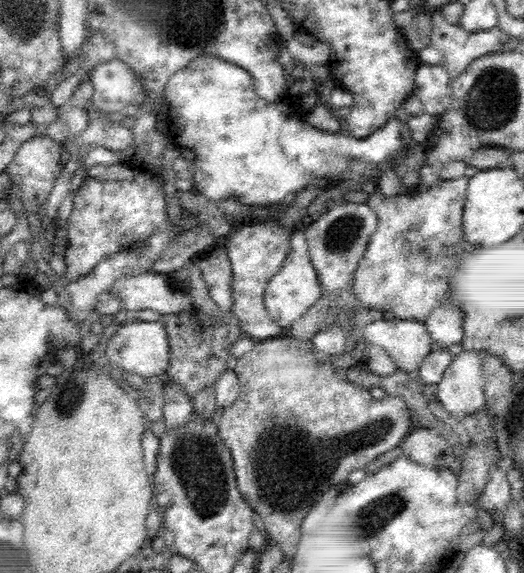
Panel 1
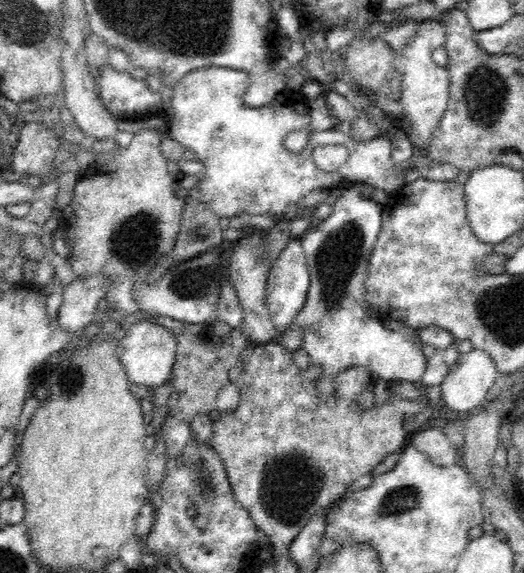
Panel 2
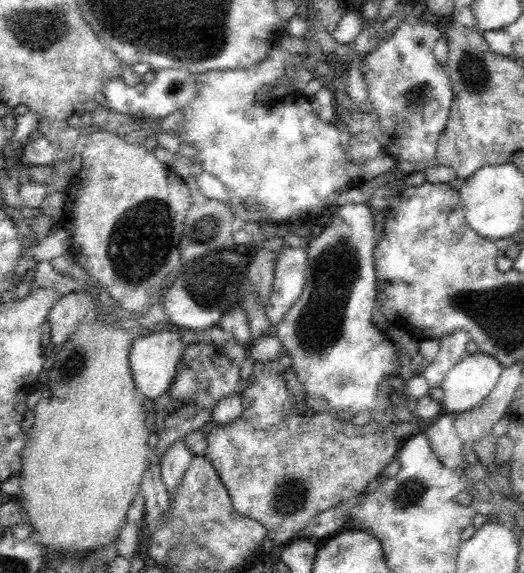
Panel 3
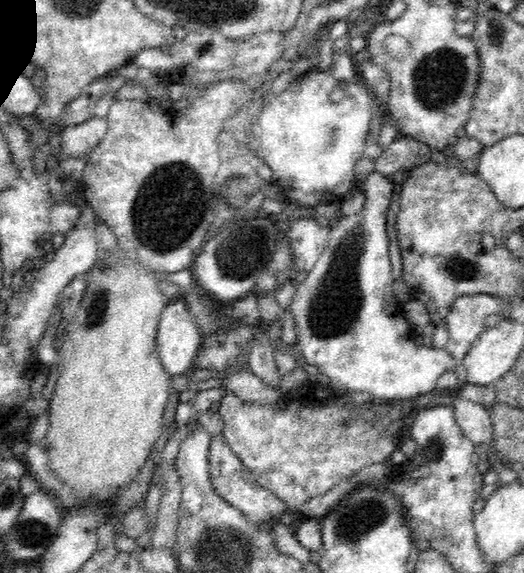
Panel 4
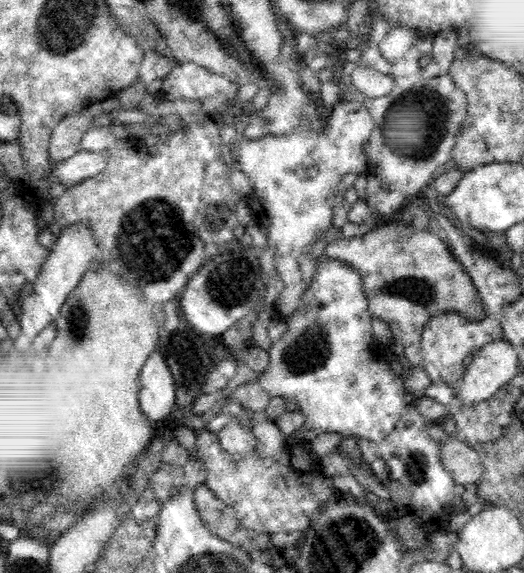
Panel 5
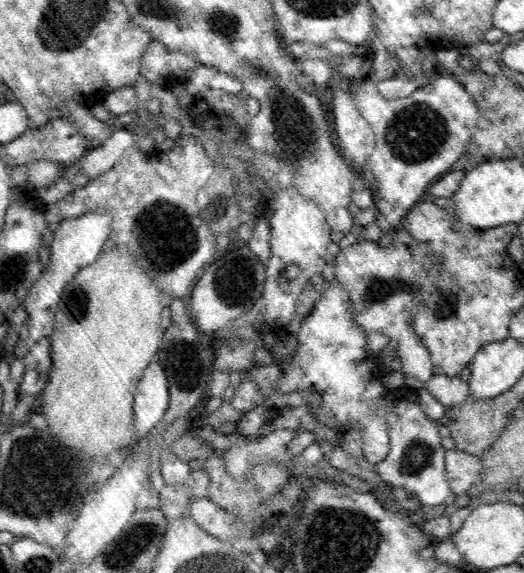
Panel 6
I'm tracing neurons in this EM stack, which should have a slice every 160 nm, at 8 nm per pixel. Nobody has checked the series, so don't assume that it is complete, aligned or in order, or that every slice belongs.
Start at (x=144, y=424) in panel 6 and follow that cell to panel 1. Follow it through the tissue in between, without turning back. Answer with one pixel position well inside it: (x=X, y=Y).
(x=144, y=349)

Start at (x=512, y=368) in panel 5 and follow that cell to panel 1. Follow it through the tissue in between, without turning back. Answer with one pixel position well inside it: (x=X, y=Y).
(x=461, y=391)

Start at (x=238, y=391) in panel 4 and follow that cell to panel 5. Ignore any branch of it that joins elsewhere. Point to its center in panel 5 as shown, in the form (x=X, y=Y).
(x=238, y=439)

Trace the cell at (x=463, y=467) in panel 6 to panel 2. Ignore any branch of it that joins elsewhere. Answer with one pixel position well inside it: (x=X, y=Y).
(x=432, y=441)

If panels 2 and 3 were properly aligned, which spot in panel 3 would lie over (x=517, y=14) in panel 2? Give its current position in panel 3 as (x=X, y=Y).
(x=517, y=14)

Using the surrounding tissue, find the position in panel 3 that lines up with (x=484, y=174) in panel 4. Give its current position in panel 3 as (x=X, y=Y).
(x=461, y=204)

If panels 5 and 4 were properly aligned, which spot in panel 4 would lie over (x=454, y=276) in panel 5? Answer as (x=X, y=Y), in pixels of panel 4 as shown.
(x=475, y=246)

